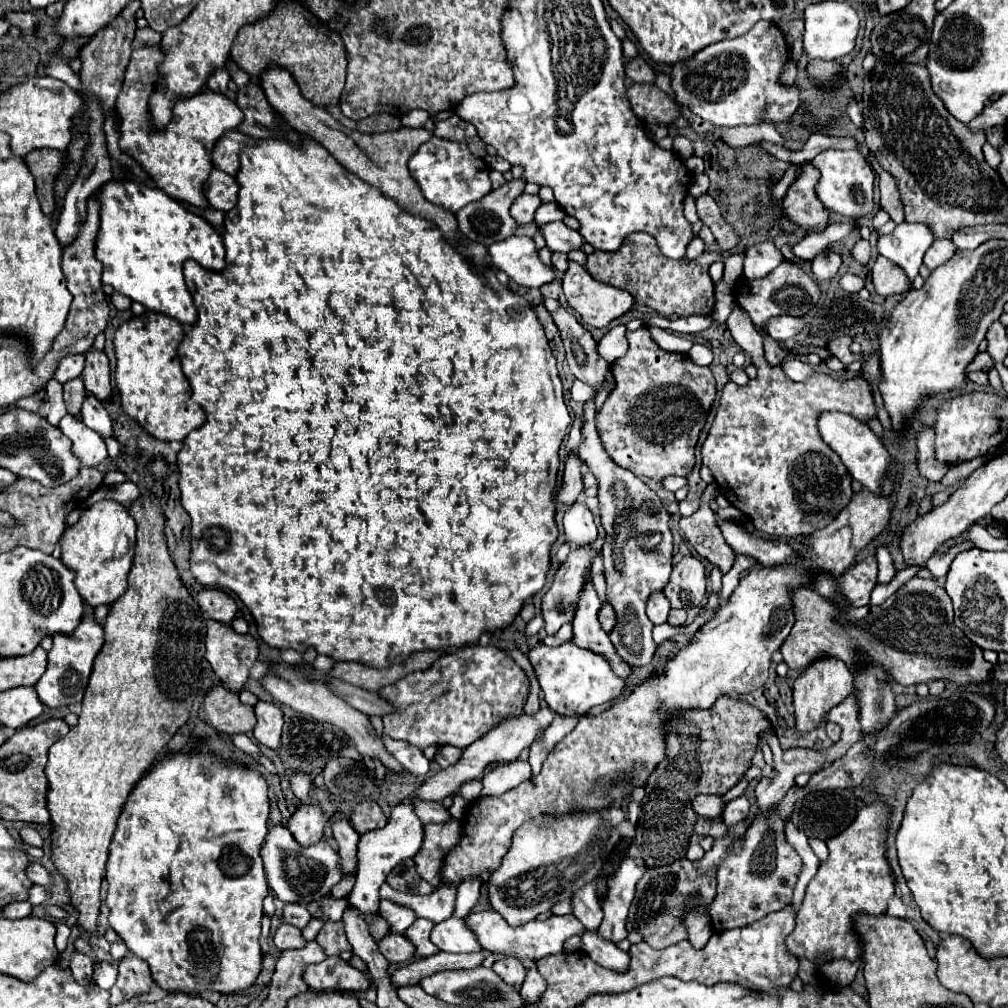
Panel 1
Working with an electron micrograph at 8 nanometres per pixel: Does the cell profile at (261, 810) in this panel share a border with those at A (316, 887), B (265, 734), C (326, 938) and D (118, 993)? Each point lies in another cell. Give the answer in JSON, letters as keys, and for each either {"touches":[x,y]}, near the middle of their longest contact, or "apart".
{"A":{"touches":[262,858]},"B":"apart","C":"apart","D":{"touches":[145,962]}}

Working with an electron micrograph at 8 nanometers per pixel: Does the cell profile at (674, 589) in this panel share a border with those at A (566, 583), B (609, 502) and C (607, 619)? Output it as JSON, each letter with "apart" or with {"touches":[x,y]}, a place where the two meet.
{"A":"apart","B":{"touches":[668,578]},"C":"apart"}

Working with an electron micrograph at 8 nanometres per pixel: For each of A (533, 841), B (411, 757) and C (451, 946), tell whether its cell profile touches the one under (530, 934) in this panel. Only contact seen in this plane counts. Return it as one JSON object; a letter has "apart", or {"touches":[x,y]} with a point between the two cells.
{"A":{"touches":[507,921]},"B":"apart","C":{"touches":[474,932]}}

